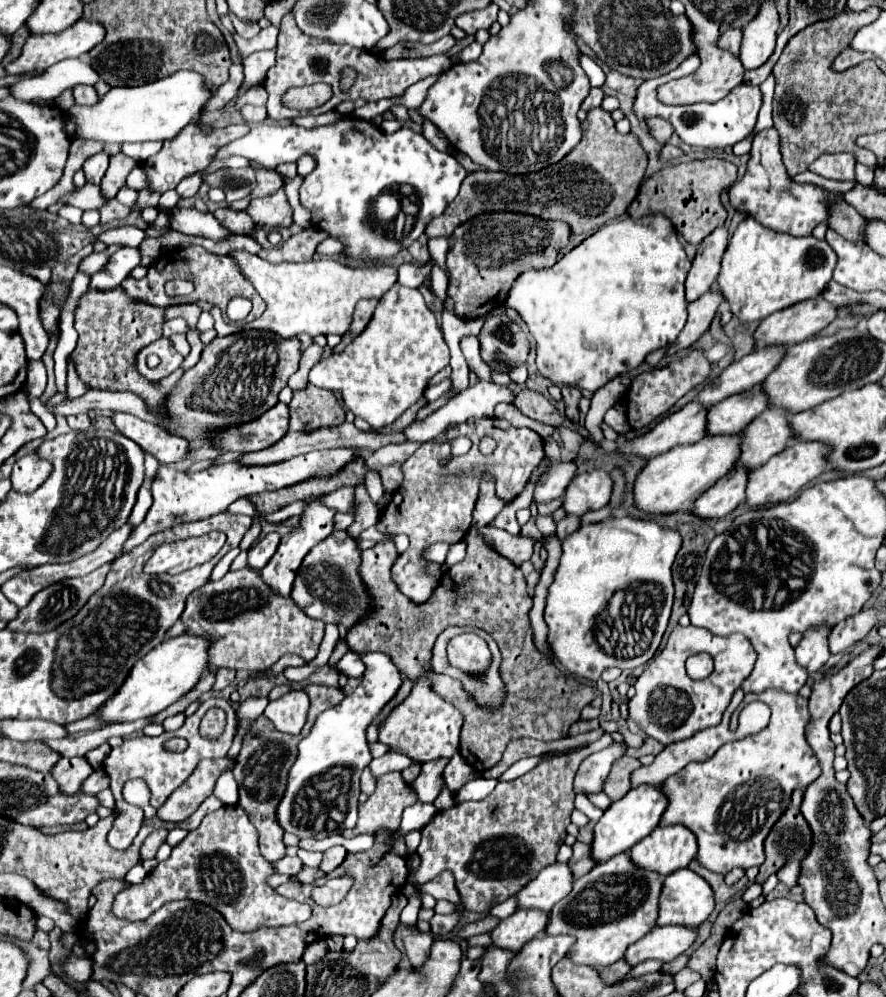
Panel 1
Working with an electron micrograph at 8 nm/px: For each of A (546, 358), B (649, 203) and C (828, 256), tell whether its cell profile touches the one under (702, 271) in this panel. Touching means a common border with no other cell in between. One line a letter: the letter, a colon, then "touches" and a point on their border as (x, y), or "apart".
A: touches (685, 281)
B: touches (710, 233)
C: touches (721, 261)

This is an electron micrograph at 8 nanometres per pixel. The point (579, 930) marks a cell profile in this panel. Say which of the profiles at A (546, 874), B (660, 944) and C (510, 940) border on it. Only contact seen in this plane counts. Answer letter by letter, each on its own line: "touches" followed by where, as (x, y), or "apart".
A: touches (564, 896)
B: touches (638, 939)
C: touches (547, 922)

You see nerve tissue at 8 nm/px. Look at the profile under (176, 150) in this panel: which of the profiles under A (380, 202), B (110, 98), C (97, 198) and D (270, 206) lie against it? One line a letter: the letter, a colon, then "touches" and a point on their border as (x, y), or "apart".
A: touches (232, 141)
B: touches (179, 133)
C: apart
D: apart

